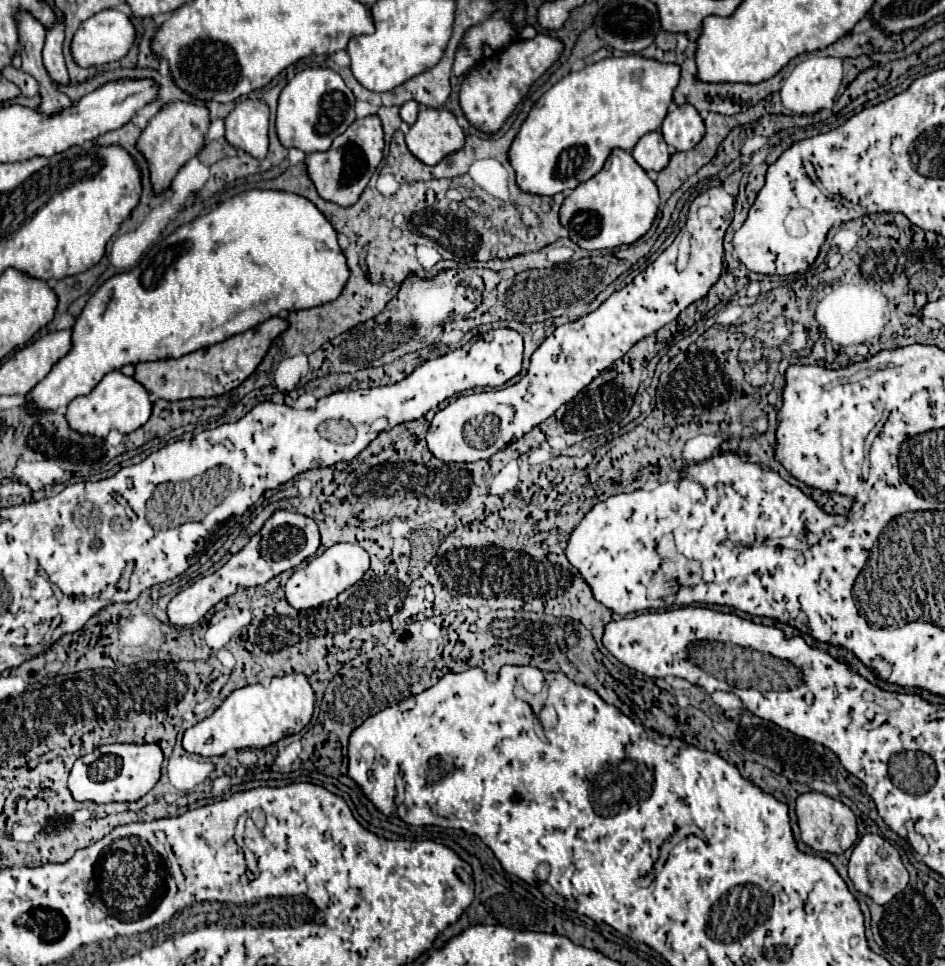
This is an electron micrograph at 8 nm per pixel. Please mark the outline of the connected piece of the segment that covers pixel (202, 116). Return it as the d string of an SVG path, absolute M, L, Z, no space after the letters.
M169 102L165 108L161 108L147 124L147 128L141 132L141 138L137 140L137 148L145 154L149 160L149 170L151 170L151 182L155 192L161 192L163 188L171 186L171 180L179 172L179 168L199 154L205 146L207 130L209 130L209 108L207 106L197 106L189 102Z

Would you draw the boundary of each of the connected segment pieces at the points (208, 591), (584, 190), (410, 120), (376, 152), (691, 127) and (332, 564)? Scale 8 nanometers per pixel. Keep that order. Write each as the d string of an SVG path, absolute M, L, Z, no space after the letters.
M277 510L269 516L269 520L263 524L263 528L249 538L243 550L233 554L227 564L223 564L219 570L215 570L209 576L203 576L189 588L181 590L175 594L167 606L167 616L169 622L175 626L191 626L199 622L209 608L213 608L217 602L223 598L231 596L237 592L237 588L251 588L251 586L261 586L269 582L273 576L291 570L299 566L303 560L315 554L319 548L319 530L317 524L303 514L289 512L289 510Z
M615 148L611 150L605 166L587 182L581 182L561 204L559 220L561 226L569 230L571 240L585 248L585 250L603 250L603 248L617 248L621 244L633 244L639 240L653 224L659 210L659 194L655 182L645 174L645 170L633 160L631 152Z
M409 100L409 102L405 102L405 104L399 108L399 116L401 116L401 120L407 122L409 126L415 124L415 120L417 120L417 112L419 112L419 104L417 104L415 100Z
M377 114L355 120L337 140L333 140L331 148L325 152L307 154L307 172L317 186L317 192L339 206L351 206L359 200L365 190L371 174L383 158L383 128Z
M683 104L671 108L663 120L661 132L665 136L665 142L669 146L675 146L675 150L691 150L705 136L705 124L691 104Z
M335 544L331 548L327 548L321 556L311 558L305 568L297 568L291 578L285 584L285 598L287 602L297 608L317 608L323 602L333 600L337 594L341 594L345 588L353 586L357 580L361 580L361 576L369 570L369 554L355 544Z

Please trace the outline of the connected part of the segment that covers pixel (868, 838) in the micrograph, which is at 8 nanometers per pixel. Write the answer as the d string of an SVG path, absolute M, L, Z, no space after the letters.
M865 834L853 848L849 858L849 878L855 890L869 896L875 904L891 902L909 884L909 872L905 870L899 852L877 834Z

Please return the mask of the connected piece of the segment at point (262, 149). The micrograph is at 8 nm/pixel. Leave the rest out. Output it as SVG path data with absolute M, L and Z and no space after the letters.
M261 100L239 102L225 118L225 138L231 146L243 148L257 160L267 154L269 108Z

